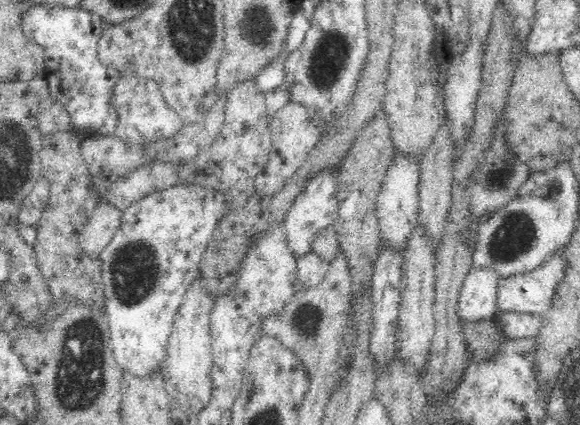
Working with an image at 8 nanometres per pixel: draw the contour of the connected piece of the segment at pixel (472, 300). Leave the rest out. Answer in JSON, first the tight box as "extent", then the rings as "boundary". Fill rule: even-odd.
{"extent":[457,268,500,325],"boundary":[[[471,268],[463,281],[457,312],[461,325],[491,319],[500,311],[497,293],[500,277],[491,269]]]}

